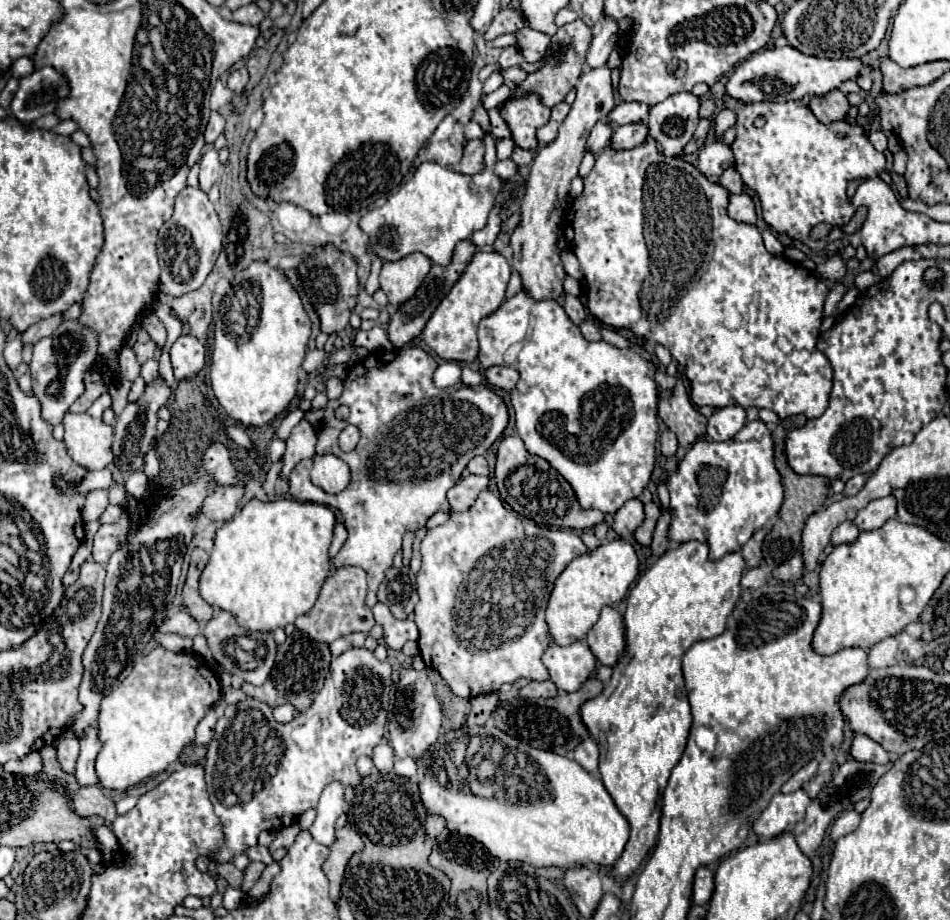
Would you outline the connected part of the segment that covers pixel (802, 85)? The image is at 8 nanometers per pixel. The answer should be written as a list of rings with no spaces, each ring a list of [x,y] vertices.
[[[784,45],[774,49],[764,49],[754,53],[748,61],[742,61],[734,67],[726,81],[726,93],[744,103],[756,101],[792,101],[806,95],[824,95],[830,89],[840,87],[846,79],[856,79],[862,71],[860,59],[820,59],[814,55],[804,55],[798,49]]]

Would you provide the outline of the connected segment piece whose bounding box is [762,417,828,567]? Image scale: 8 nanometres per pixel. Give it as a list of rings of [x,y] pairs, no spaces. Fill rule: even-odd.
[[[786,417],[780,421],[780,425],[772,431],[772,439],[774,439],[774,465],[782,477],[782,485],[784,485],[784,503],[782,503],[782,509],[778,513],[778,519],[776,523],[772,525],[772,529],[768,531],[766,539],[764,539],[764,559],[768,565],[772,567],[778,567],[782,561],[788,561],[798,549],[800,549],[800,533],[804,529],[804,523],[806,519],[818,511],[824,501],[826,501],[826,495],[828,495],[828,479],[826,477],[820,477],[820,475],[798,475],[790,469],[790,465],[786,463],[786,455],[784,455],[784,437],[790,429],[794,427],[800,427],[806,419],[804,417]]]

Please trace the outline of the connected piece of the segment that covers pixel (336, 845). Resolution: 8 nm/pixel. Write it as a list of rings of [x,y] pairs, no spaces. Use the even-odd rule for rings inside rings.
[[[342,827],[336,831],[336,841],[330,845],[330,853],[328,859],[324,863],[324,873],[330,881],[330,899],[336,903],[340,899],[340,885],[342,885],[342,875],[346,869],[348,859],[352,857],[352,853],[362,849],[362,839],[360,835],[350,827]]]

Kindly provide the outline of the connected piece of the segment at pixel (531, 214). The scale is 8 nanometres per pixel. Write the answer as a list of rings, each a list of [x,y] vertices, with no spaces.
[[[606,65],[602,69],[584,69],[576,83],[576,99],[570,107],[568,117],[558,129],[558,137],[546,147],[540,147],[538,155],[532,161],[530,177],[520,207],[522,221],[510,237],[510,245],[514,249],[512,267],[522,275],[522,285],[532,297],[558,299],[564,293],[562,281],[566,271],[560,261],[560,251],[556,245],[562,223],[558,209],[570,191],[572,179],[578,175],[580,161],[586,153],[586,137],[590,129],[594,127],[596,121],[604,119],[612,107],[614,107],[614,91],[610,81],[610,69]]]

